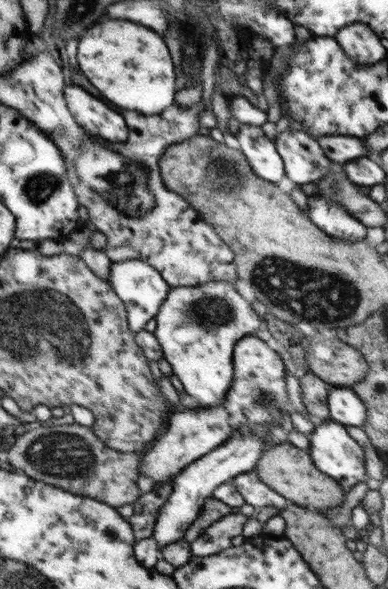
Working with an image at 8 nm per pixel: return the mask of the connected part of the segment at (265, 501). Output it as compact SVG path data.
M253 470L237 475L231 480L231 483L237 486L239 493L242 493L246 503L253 505L256 509L260 509L266 505L272 505L281 510L291 504L288 499L285 499L269 486L263 484L261 478Z

